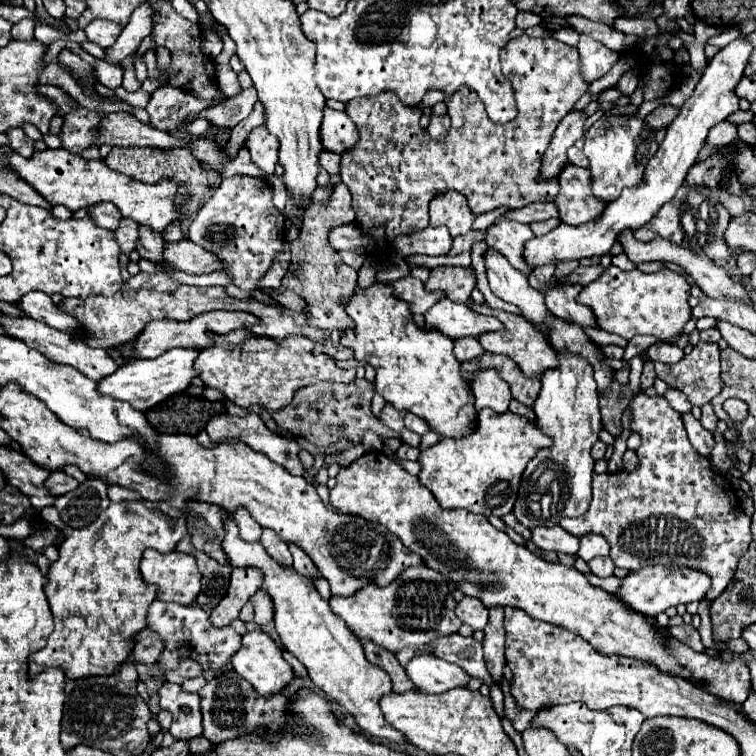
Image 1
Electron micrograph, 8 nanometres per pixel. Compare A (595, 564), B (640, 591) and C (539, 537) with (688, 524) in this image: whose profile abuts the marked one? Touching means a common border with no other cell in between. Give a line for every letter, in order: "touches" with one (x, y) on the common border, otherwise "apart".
A: touches (612, 560)
B: touches (680, 566)
C: touches (568, 531)

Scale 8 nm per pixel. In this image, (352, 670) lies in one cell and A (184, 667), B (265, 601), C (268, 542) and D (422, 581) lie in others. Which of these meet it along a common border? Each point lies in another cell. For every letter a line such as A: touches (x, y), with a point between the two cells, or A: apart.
A: apart
B: touches (271, 601)
C: touches (273, 556)
D: touches (343, 620)

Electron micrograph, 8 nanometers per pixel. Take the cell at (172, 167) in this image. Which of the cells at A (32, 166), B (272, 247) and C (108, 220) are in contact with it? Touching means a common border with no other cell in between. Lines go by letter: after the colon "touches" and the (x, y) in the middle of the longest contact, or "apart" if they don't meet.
A: touches (149, 183)
B: touches (192, 221)
C: apart

